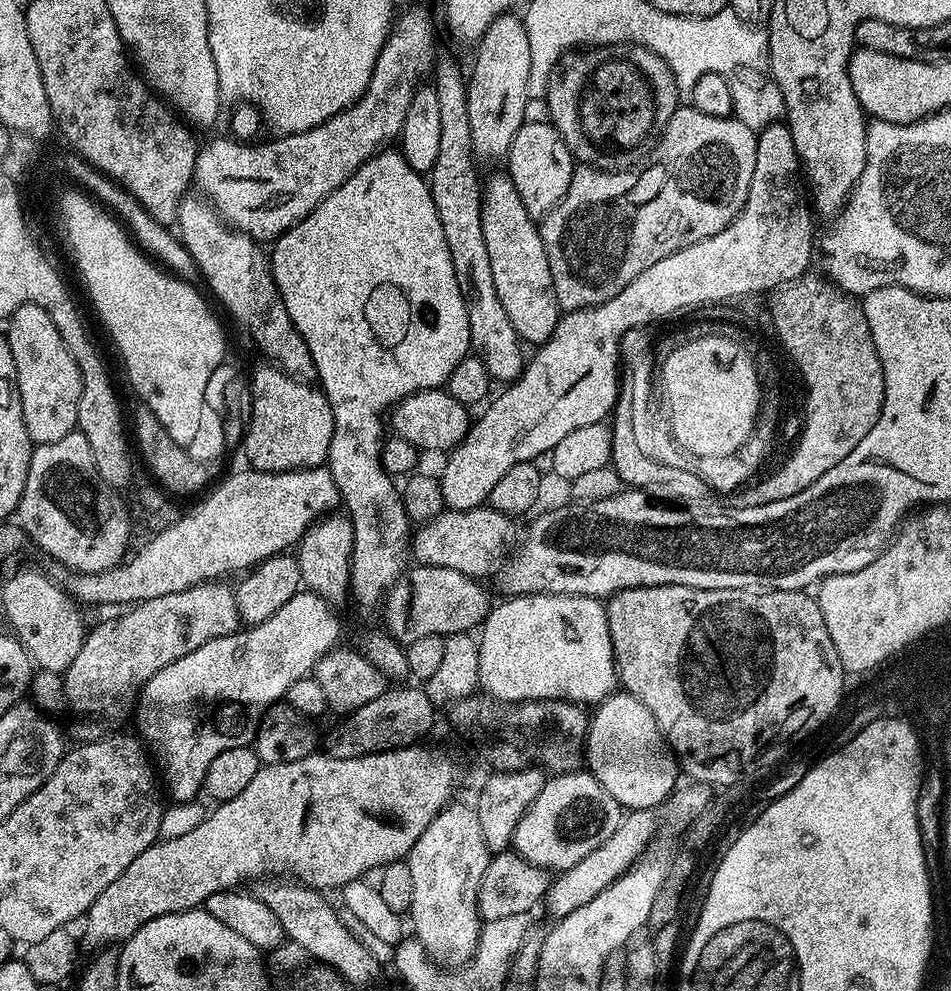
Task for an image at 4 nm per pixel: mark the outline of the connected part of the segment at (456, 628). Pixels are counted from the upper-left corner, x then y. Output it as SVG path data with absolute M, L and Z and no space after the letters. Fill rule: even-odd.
M429 564L412 566L392 584L382 601L387 635L397 642L415 642L426 634L452 636L455 632L472 632L483 625L490 611L488 592L479 579L458 570ZM476 624L476 625L475 625Z

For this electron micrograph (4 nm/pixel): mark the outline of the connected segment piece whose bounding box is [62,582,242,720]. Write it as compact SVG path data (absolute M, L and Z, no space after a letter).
M205 582L196 584L174 594L162 594L162 598L150 598L142 603L129 607L121 616L113 620L104 620L97 628L87 629L82 650L78 650L78 658L70 662L63 672L64 689L68 695L68 704L80 716L101 716L104 720L120 720L133 711L140 699L140 692L170 662L178 658L186 658L190 650L198 650L206 642L214 638L222 638L237 631L242 621L236 606L236 594L224 582Z

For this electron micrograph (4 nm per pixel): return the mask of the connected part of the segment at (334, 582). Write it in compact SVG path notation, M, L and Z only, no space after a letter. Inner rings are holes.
M344 514L321 516L301 538L294 555L300 571L300 583L309 592L315 592L325 602L348 600L350 596L350 570L352 569L352 521Z

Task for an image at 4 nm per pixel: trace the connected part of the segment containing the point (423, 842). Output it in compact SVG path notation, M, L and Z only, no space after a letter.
M449 803L422 830L406 857L414 881L411 931L413 928L415 939L422 944L429 959L449 970L467 964L479 944L482 921L476 908L478 886L482 886L482 874L486 874L490 859L475 807L471 803L456 803Z

